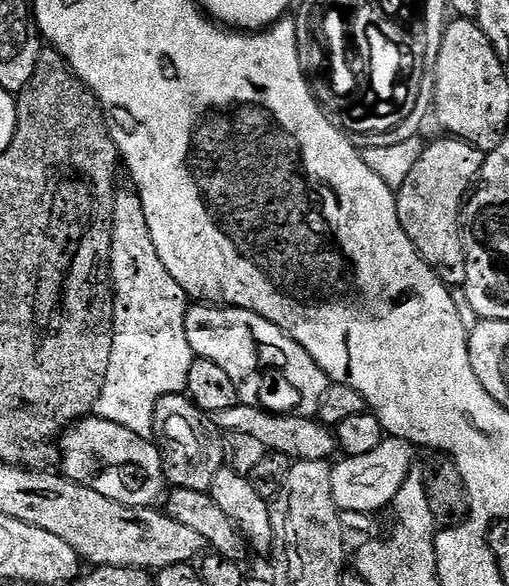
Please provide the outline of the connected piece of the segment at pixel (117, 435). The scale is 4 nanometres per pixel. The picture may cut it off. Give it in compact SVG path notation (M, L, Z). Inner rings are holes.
M96 414L78 420L59 440L60 471L77 484L132 508L156 505L157 499L167 492L165 471L161 465L161 452L152 439L135 434L115 422L107 422Z

